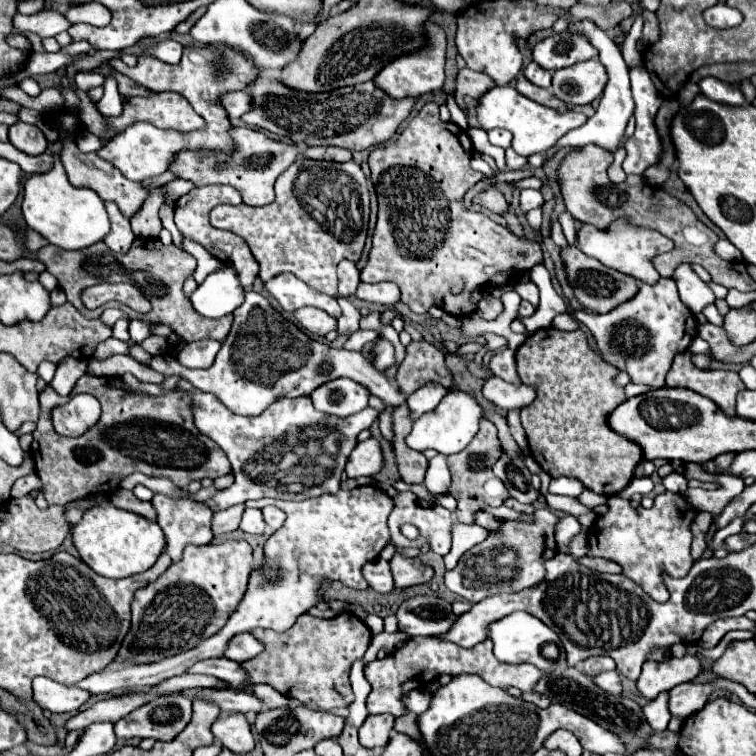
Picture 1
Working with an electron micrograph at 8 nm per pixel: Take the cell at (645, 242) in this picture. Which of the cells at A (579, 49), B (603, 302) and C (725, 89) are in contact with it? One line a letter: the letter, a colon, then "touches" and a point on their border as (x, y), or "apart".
A: apart
B: touches (607, 266)
C: apart

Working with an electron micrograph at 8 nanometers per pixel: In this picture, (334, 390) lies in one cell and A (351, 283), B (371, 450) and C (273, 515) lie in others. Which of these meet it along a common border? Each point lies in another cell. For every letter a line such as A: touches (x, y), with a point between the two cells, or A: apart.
A: apart
B: apart
C: apart

